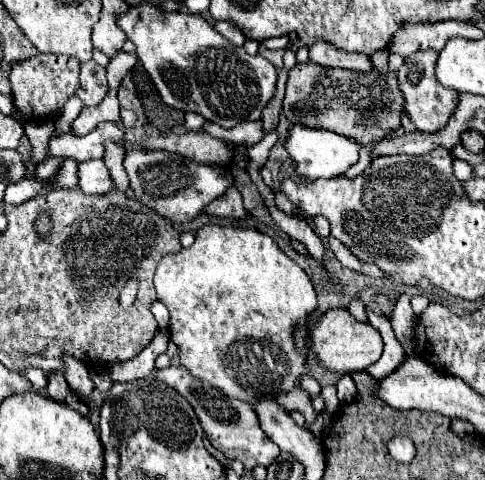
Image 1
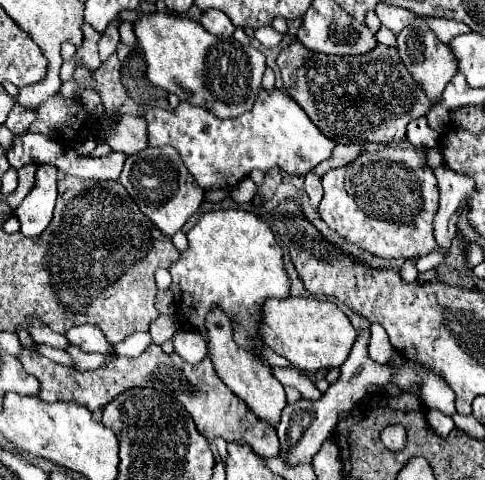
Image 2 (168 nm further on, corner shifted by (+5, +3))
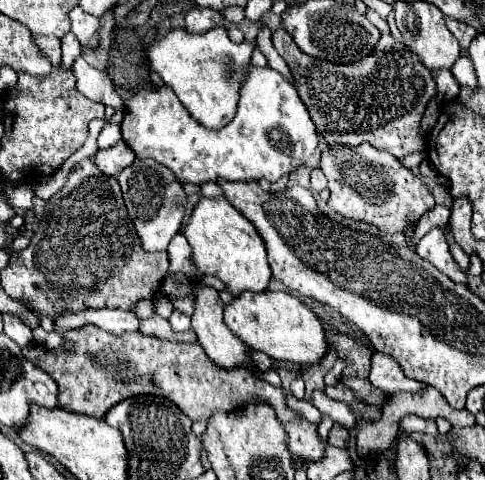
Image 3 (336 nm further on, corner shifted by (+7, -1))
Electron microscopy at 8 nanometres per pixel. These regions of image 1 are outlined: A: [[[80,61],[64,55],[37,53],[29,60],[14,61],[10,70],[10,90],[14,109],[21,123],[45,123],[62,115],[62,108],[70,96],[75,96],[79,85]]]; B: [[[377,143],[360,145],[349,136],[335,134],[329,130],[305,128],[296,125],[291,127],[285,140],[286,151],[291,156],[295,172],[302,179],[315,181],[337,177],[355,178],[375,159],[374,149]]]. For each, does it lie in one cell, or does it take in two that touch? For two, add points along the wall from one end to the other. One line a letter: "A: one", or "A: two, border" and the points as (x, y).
A: one
B: two, border (361, 145), (358, 150), (358, 159), (341, 176)

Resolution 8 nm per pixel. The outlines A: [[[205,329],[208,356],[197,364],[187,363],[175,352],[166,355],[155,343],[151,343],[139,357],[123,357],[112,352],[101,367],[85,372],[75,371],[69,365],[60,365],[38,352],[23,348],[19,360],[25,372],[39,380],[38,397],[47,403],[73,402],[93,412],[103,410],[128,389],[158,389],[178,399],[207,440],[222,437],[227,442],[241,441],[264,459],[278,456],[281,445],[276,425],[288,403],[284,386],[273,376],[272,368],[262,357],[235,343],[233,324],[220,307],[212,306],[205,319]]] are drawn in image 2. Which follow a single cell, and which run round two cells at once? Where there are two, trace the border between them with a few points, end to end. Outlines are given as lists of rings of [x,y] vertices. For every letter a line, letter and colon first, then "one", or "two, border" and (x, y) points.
A: two, border (208, 355), (212, 367), (219, 378), (257, 416), (263, 418), (275, 428)

